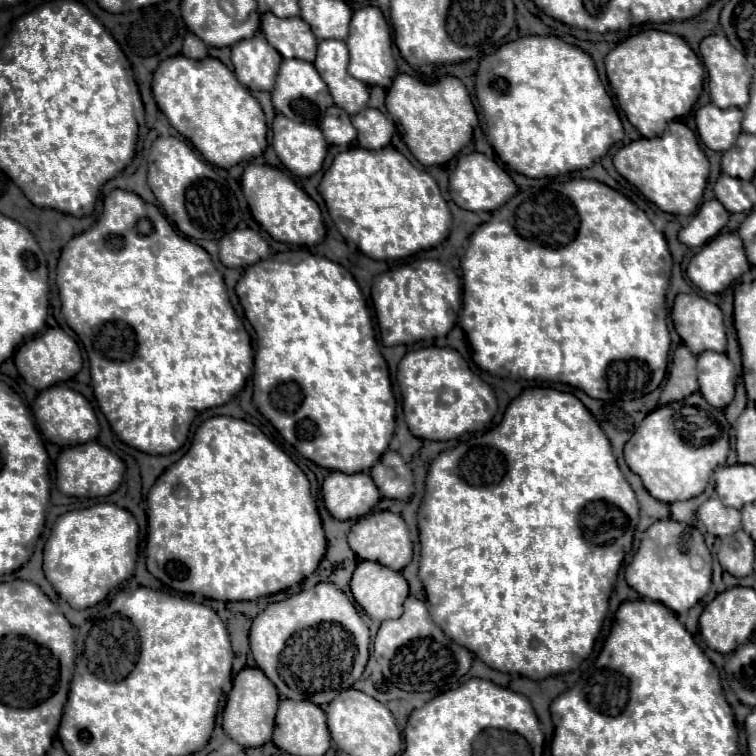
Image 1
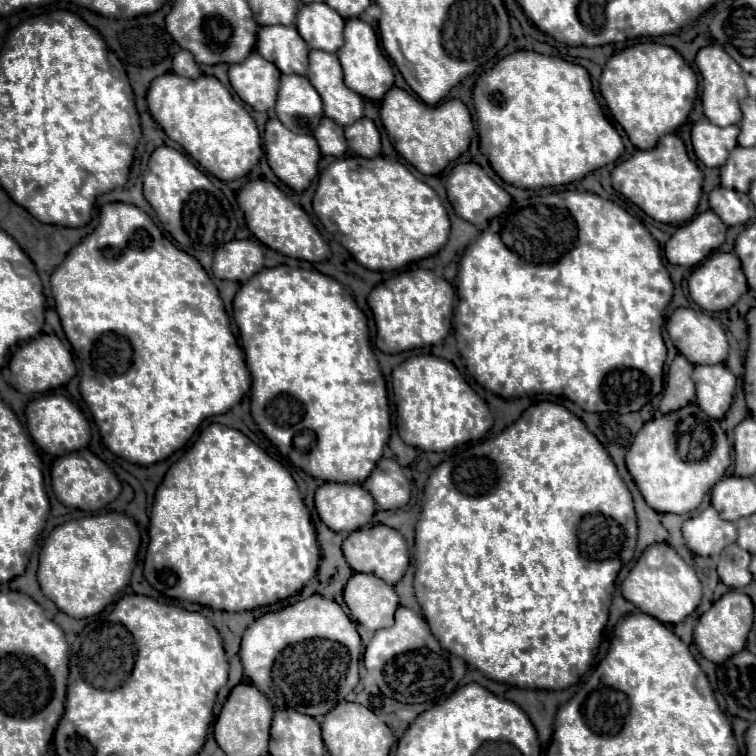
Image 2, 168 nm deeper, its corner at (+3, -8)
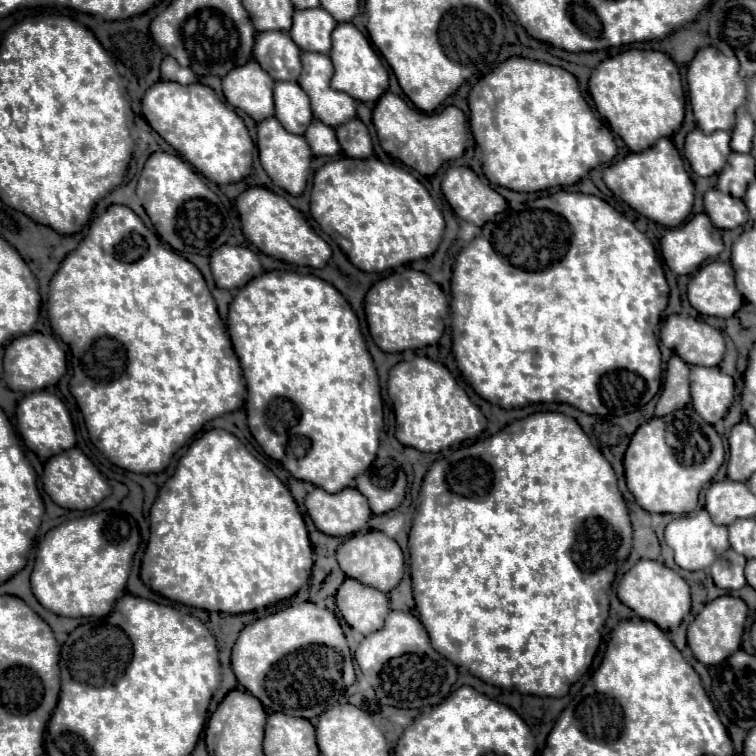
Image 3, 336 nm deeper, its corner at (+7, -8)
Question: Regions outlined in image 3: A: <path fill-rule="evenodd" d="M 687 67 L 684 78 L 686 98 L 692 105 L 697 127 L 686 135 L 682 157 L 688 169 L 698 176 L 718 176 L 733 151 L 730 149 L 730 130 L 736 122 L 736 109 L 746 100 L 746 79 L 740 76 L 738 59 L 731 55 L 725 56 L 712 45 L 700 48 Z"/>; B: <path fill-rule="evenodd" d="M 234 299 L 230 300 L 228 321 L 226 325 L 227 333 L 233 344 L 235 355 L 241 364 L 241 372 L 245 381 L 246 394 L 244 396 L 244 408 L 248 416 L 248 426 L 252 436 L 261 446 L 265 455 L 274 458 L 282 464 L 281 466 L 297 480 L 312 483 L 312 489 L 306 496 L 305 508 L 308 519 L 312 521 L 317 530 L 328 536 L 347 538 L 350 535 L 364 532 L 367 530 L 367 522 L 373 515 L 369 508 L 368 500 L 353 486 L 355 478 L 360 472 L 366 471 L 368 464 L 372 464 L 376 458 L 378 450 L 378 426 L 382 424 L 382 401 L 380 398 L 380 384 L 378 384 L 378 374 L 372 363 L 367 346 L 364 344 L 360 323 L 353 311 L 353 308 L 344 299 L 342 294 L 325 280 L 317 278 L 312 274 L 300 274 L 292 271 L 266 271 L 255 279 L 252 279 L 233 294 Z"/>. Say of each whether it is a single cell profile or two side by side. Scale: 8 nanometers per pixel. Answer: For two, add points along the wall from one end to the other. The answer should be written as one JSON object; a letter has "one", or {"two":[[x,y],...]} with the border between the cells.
{"A":{"two":[[696,128],[705,132],[711,132],[716,129],[723,129],[729,132]]},"B":{"two":[[352,486],[344,487],[335,492],[325,491],[317,486],[314,487]]}}

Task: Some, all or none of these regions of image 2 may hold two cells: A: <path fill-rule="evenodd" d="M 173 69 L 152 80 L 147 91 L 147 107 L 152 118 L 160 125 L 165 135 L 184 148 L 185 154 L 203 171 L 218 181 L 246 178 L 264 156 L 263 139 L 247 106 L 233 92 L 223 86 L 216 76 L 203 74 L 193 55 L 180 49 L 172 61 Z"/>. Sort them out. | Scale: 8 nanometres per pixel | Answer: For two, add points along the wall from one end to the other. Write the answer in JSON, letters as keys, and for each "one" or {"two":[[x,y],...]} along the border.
{"A":{"two":[[172,71],[186,77],[196,77],[202,73]]}}

